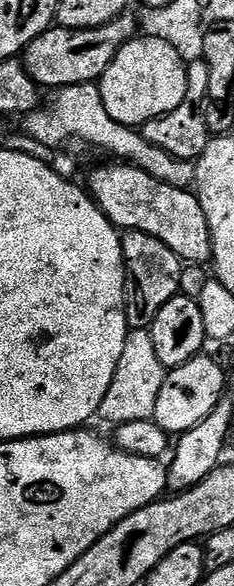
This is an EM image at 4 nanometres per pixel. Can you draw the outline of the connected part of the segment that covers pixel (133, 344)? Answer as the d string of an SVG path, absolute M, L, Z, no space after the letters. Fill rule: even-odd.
M132 329L128 332L127 338L125 339L125 351L121 351L121 360L117 363L117 371L113 374L113 383L109 383L109 391L105 391L105 399L101 399L101 407L98 411L100 418L104 417L107 421L119 421L115 423L126 423L128 421L150 421L155 416L155 408L157 407L157 395L161 395L161 387L163 386L163 378L165 376L165 370L161 359L157 359L157 351L153 351L153 339L151 338L150 332L146 329Z

